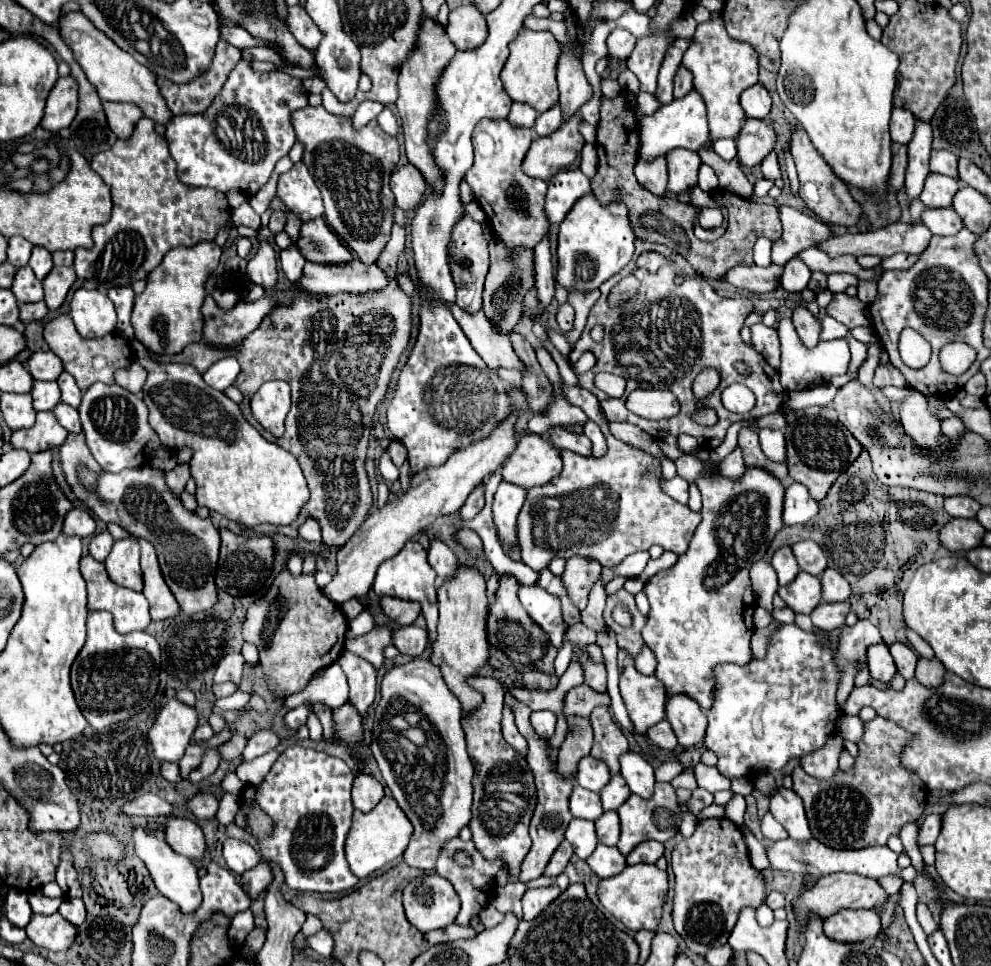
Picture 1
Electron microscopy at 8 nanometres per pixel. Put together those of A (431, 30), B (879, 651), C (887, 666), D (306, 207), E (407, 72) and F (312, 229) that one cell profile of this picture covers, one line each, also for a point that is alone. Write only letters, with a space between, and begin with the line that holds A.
A E
B C
D
F

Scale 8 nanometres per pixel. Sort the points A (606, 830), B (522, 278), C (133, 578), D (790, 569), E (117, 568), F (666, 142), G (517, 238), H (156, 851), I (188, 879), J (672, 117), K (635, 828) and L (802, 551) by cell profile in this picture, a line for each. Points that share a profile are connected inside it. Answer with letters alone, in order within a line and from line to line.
A
B
C E
D
F J
G
H I
K
L

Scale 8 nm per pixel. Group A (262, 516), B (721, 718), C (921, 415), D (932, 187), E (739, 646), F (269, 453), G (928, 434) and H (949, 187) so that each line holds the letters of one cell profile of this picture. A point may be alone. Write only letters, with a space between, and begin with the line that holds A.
A F
B
C G
D H
E

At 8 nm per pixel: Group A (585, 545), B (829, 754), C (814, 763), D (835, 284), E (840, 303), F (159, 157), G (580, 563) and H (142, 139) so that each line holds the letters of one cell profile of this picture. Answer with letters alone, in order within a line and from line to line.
A
B C
D
E
F H
G

